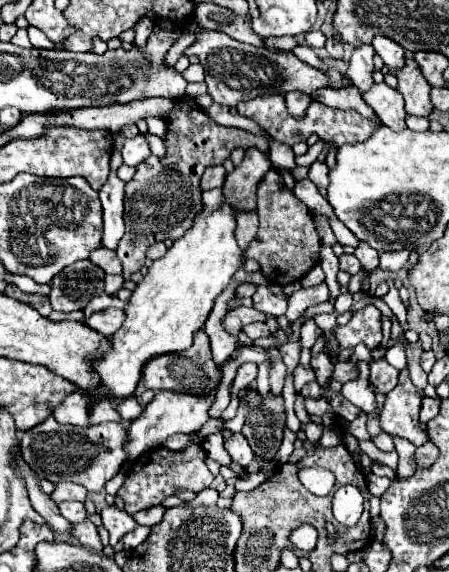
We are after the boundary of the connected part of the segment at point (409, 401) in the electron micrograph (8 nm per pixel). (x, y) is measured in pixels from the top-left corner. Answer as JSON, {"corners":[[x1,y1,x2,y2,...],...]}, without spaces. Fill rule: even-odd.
{"corners":[[406,366,404,370,400,370,398,386,386,396,379,418,382,430,388,434,402,436,414,446,422,446,426,442,426,434,418,422,420,402,422,396,410,380,410,366]]}

